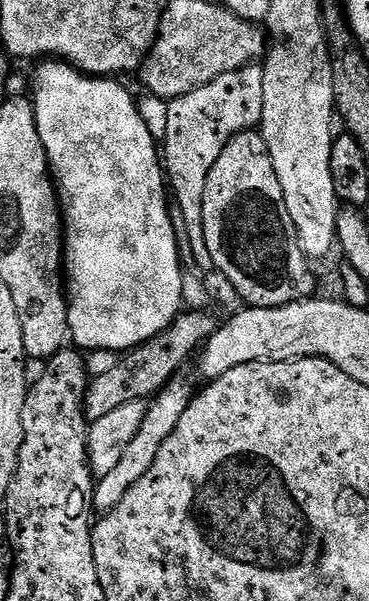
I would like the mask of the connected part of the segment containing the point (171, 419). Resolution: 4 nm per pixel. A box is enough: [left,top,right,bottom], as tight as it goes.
[93,377,193,513]

